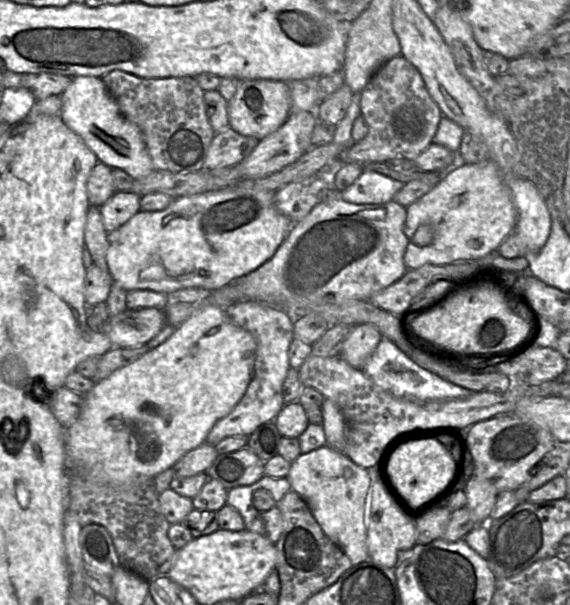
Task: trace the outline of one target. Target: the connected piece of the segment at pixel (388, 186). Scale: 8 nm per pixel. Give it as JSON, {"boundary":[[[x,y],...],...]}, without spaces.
{"boundary":[[[363,171],[357,180],[341,192],[353,204],[382,204],[393,200],[403,183],[375,171]]]}

